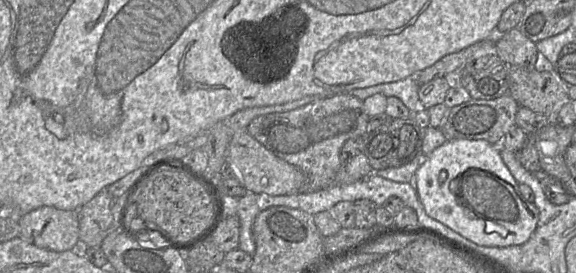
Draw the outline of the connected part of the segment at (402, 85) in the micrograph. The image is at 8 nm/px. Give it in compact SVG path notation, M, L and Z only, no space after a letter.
M409 76L396 82L354 89L349 93L362 101L374 94L382 94L385 97L397 97L414 113L419 108L418 89L419 84L416 80L416 76Z

